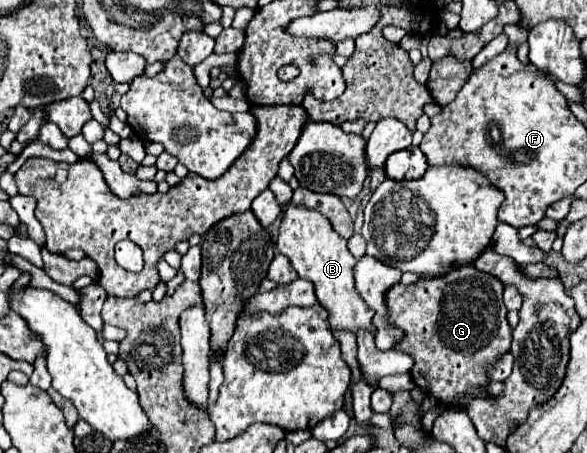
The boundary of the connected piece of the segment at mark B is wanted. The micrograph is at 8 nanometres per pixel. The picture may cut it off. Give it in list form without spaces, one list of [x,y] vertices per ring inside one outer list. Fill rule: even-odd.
[[[287,203],[283,207],[277,249],[283,255],[287,255],[287,259],[291,261],[291,265],[299,277],[309,279],[315,285],[319,303],[323,307],[327,307],[327,311],[331,313],[331,317],[329,317],[331,329],[357,331],[359,327],[363,327],[363,329],[375,331],[371,325],[375,311],[371,311],[371,307],[367,307],[367,303],[355,289],[355,281],[353,281],[355,257],[349,253],[347,241],[343,241],[343,237],[337,235],[337,231],[331,227],[327,217],[323,217],[321,213],[311,211],[303,205]]]

